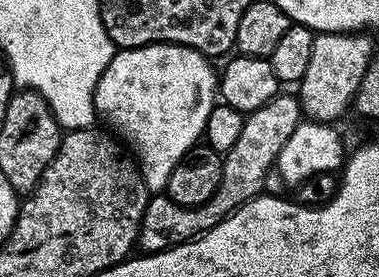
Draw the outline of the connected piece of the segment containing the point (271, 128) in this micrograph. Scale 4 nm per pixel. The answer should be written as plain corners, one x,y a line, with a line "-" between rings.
280,92
273,100
269,100
269,104
250,111
244,117
237,144
233,144
233,148
229,148
229,152
223,155
223,175
217,192
213,192
213,196
200,206
182,206
163,192
148,197
145,216
139,229
138,249
156,254
183,242
190,242
206,230
212,230
222,218
228,218
234,210
238,210
252,198
260,197
264,193
263,185
267,182
267,173
271,174
276,165
278,153
302,121
303,108
294,93

